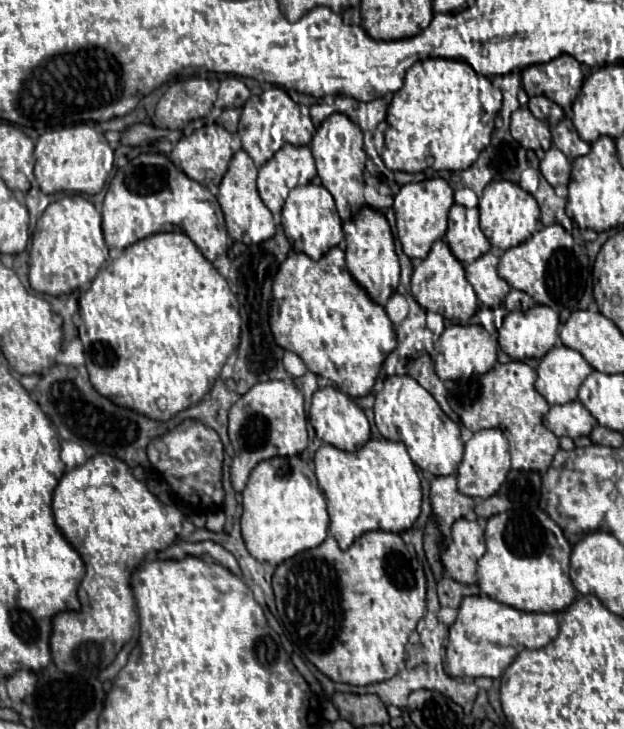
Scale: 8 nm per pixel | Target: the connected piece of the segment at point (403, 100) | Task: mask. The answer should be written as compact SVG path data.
M427 58L413 64L405 74L403 88L395 92L391 106L387 109L385 148L381 153L385 166L391 170L407 173L423 172L425 168L467 170L477 160L481 150L485 150L490 144L493 122L501 110L501 100L503 100L501 90L495 88L489 78L477 76L467 62L447 58Z

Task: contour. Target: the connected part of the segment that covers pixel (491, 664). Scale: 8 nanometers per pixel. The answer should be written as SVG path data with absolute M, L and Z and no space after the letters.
M485 594L467 596L459 606L457 620L449 626L445 674L451 678L493 678L499 680L505 668L523 648L543 648L559 632L557 616L543 612L521 612Z

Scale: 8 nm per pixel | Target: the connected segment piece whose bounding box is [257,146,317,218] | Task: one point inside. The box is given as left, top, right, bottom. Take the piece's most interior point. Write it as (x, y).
(293, 165)

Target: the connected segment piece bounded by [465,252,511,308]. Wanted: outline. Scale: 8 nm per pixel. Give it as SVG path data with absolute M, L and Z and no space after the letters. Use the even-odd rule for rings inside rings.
M491 252L483 254L479 260L465 266L465 276L469 284L473 286L477 298L487 308L497 308L505 300L505 294L509 294L511 286L497 274L499 258Z

